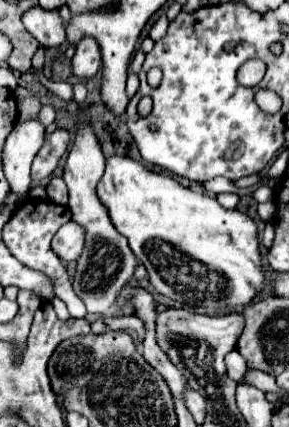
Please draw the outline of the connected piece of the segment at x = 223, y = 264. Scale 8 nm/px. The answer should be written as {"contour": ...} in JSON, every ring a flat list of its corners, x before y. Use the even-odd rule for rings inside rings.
{"contour":[[112,156,98,184,98,196,108,208,120,234,128,238,132,252,148,270,150,284,166,298,188,308,206,308,214,314,228,314,236,306,250,304,268,284,262,270,262,254,256,222,238,210,222,208,214,198,178,184,172,176,148,170,132,158]]}

